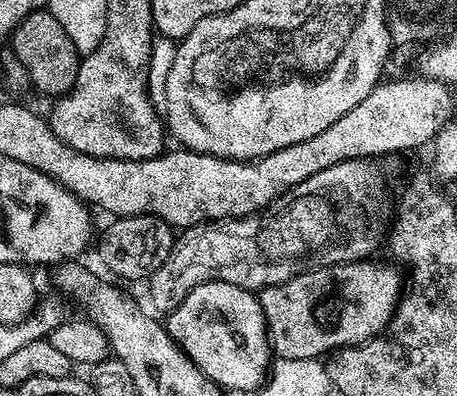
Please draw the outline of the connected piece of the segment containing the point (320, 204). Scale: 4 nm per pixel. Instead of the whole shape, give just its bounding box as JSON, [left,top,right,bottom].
[148,158,392,312]

